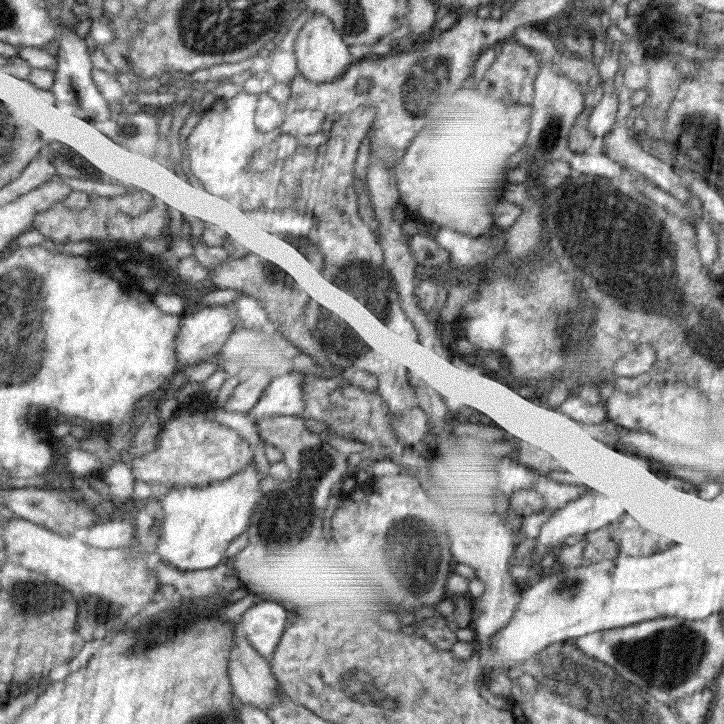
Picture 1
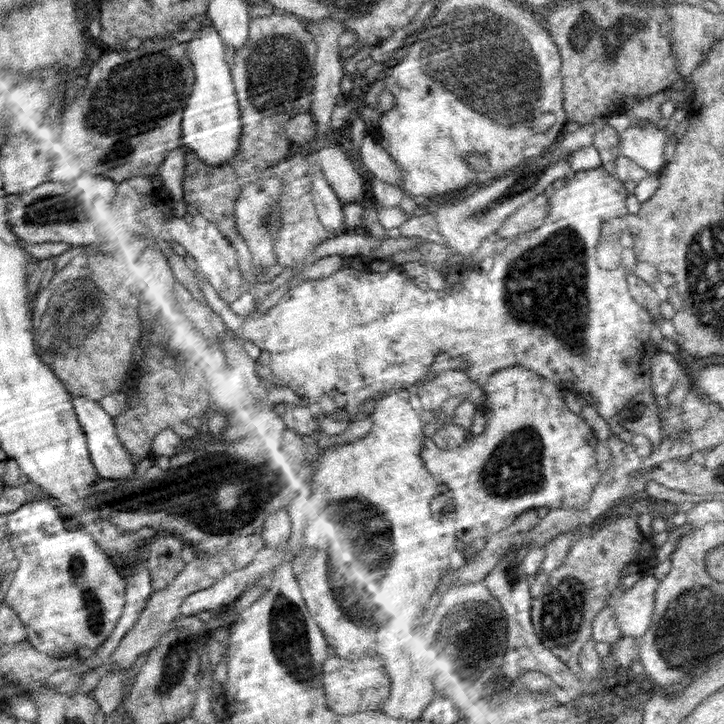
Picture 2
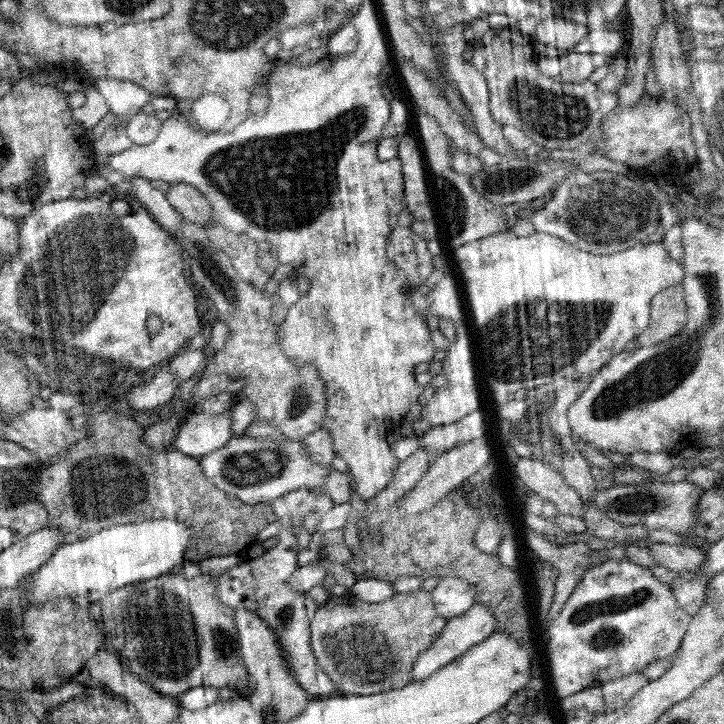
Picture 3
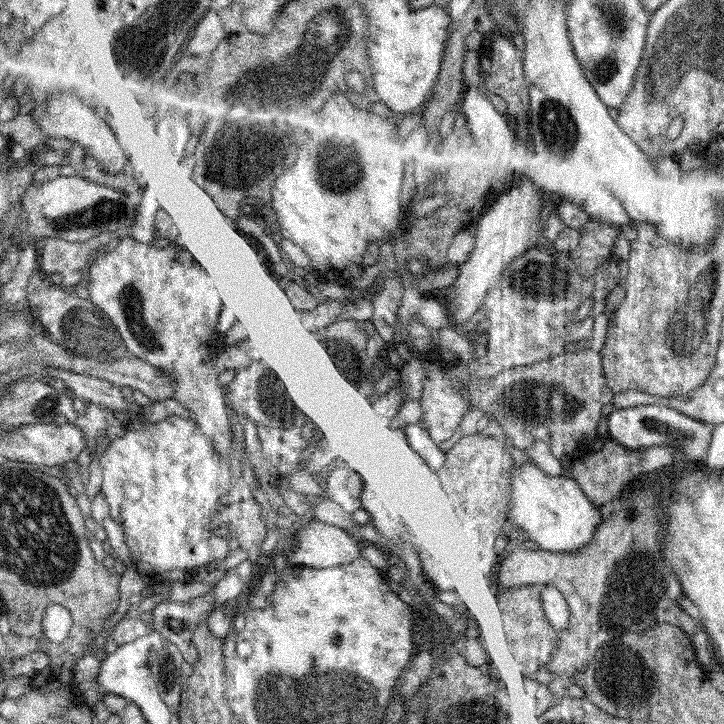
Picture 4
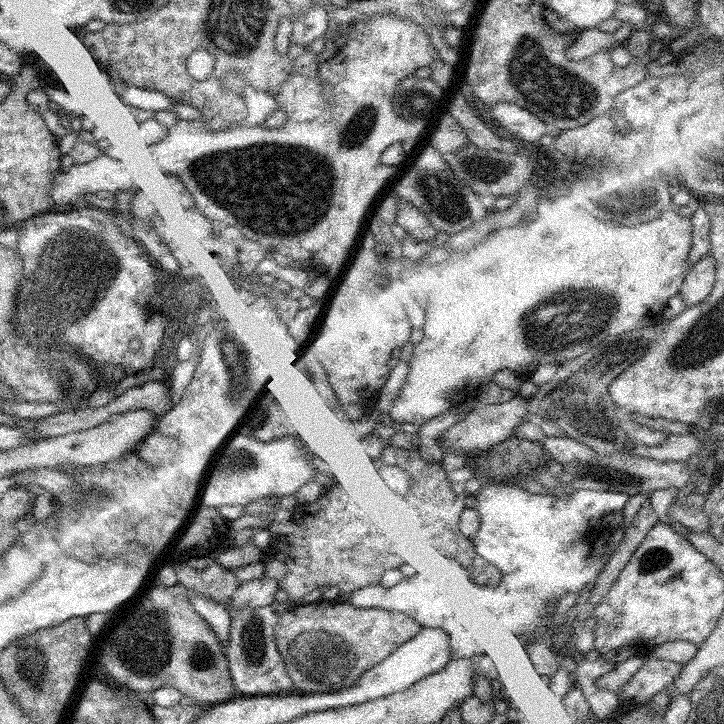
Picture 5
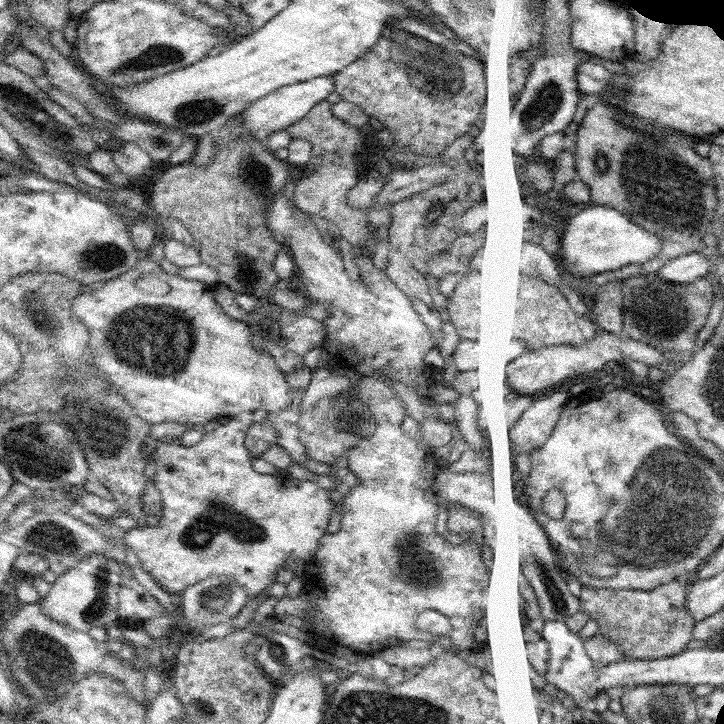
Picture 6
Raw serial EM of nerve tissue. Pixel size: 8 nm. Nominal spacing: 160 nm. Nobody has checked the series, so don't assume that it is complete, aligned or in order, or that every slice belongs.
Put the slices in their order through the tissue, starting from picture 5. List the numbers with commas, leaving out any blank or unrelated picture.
5, 3, 2, 6, 4, 1

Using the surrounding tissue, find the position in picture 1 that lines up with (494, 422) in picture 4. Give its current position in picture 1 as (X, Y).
(274, 489)

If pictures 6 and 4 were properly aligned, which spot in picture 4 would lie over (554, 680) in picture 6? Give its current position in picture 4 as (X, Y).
(121, 639)

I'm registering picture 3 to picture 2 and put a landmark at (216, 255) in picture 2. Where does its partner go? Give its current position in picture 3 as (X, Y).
(301, 513)

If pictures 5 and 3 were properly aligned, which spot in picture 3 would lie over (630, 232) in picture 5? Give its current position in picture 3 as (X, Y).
(604, 255)

